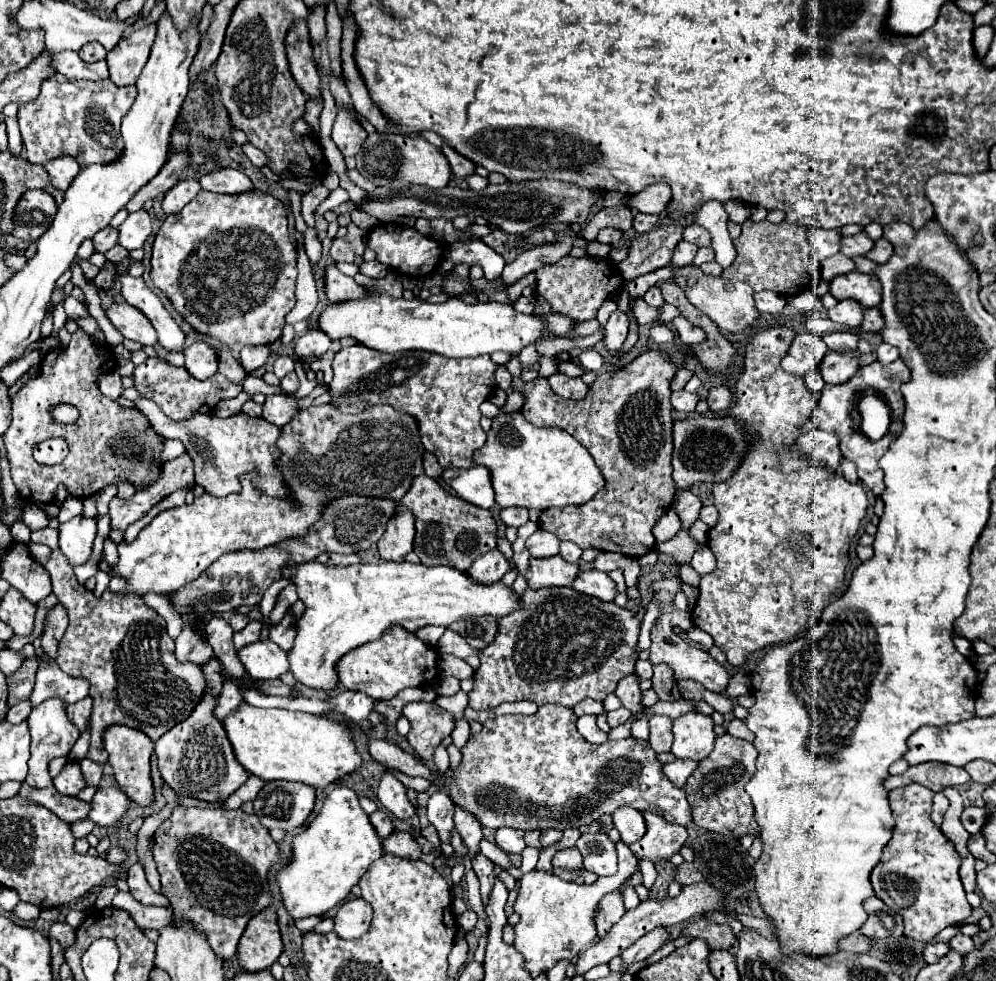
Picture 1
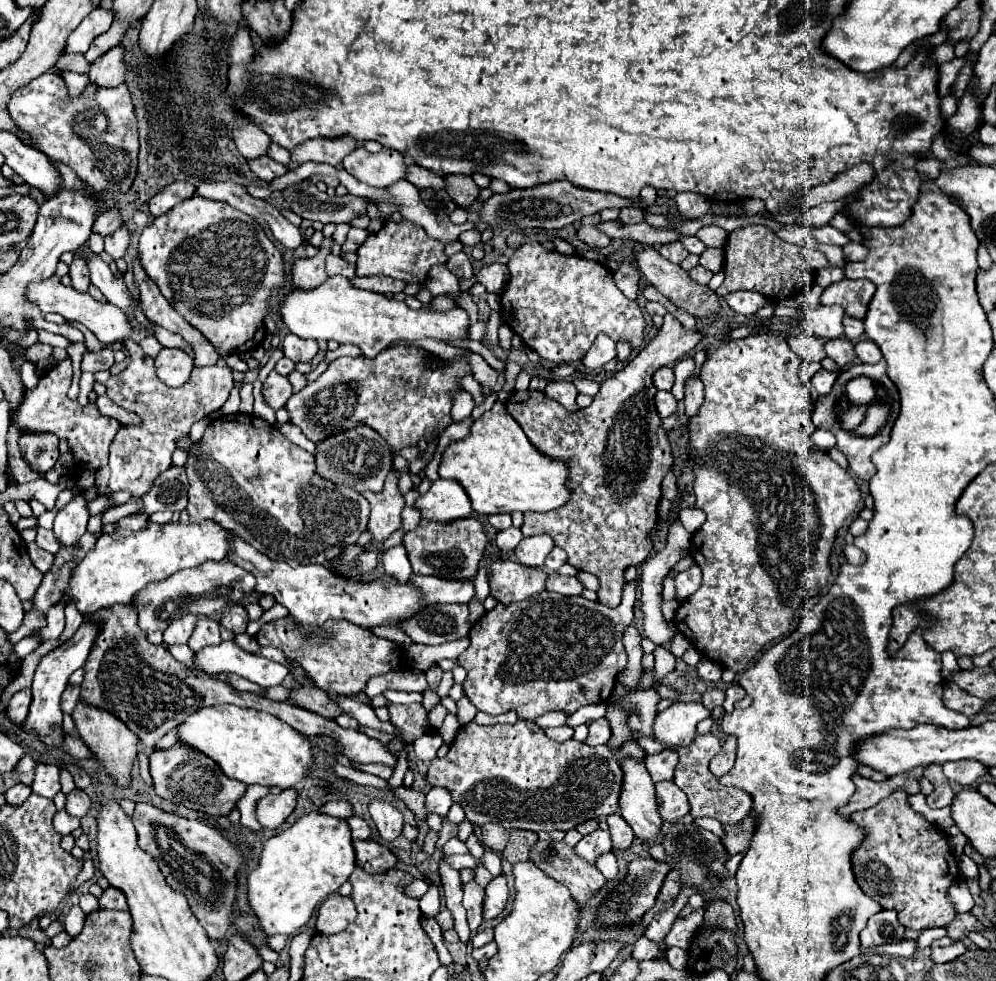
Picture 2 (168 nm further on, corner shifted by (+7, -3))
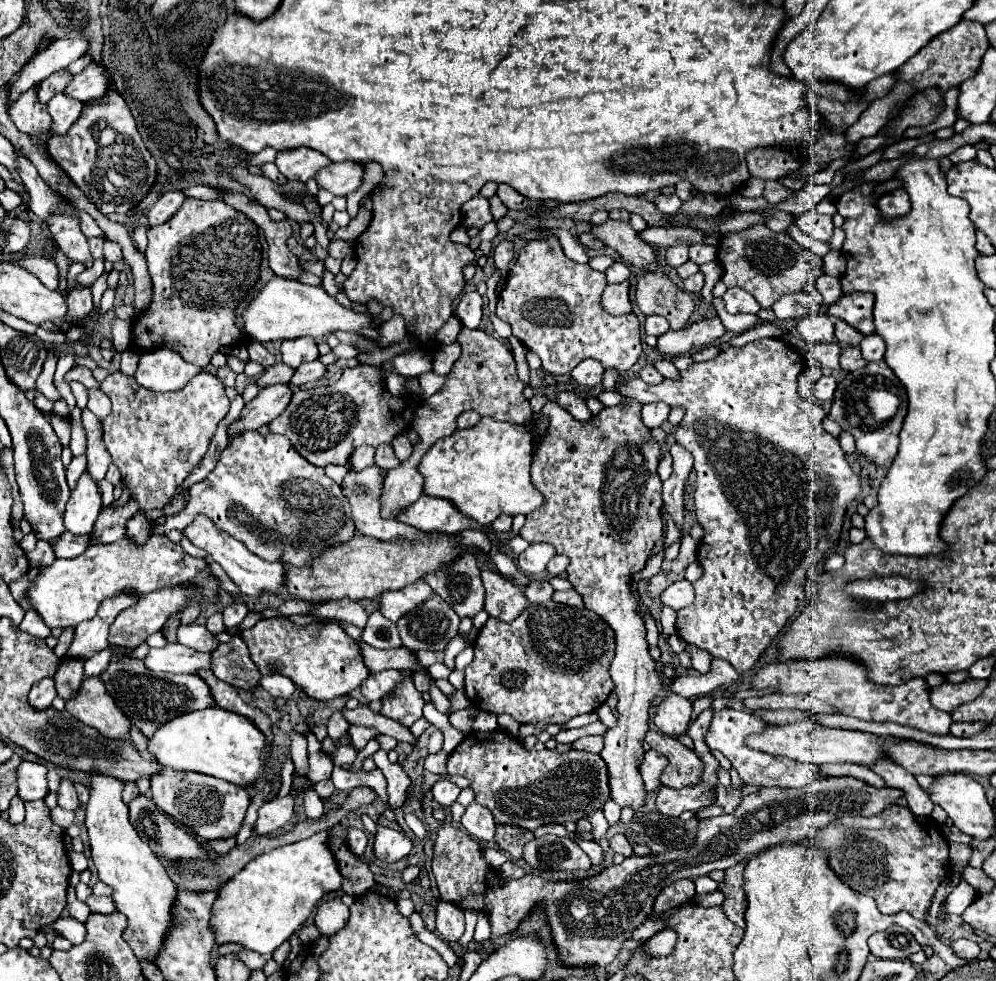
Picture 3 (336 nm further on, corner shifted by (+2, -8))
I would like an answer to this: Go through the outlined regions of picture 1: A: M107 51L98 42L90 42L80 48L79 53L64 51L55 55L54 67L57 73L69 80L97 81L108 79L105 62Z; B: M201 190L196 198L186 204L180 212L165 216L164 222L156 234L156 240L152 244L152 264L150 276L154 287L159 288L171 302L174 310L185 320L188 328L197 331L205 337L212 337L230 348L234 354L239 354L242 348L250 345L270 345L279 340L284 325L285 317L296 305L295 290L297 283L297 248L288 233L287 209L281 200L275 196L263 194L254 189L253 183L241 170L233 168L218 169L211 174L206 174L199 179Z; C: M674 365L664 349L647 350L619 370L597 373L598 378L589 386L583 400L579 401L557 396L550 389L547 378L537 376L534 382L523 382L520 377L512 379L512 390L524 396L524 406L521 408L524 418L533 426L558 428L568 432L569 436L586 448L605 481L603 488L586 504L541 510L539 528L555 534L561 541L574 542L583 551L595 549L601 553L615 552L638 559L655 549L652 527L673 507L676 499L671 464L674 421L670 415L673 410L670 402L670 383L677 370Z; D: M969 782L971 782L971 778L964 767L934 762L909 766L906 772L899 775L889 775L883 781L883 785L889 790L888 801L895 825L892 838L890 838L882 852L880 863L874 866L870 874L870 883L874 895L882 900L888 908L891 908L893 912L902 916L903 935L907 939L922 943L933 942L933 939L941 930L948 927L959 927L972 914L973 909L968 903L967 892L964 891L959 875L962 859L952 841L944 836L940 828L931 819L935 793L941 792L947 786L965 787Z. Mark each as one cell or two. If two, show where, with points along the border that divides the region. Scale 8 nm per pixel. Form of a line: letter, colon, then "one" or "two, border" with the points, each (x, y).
A: two, border (79, 53), (79, 57), (87, 62), (104, 60)
B: two, border (201, 189), (215, 193), (231, 194), (254, 190)
C: one
D: two, border (889, 791), (901, 785), (919, 782), (934, 793)

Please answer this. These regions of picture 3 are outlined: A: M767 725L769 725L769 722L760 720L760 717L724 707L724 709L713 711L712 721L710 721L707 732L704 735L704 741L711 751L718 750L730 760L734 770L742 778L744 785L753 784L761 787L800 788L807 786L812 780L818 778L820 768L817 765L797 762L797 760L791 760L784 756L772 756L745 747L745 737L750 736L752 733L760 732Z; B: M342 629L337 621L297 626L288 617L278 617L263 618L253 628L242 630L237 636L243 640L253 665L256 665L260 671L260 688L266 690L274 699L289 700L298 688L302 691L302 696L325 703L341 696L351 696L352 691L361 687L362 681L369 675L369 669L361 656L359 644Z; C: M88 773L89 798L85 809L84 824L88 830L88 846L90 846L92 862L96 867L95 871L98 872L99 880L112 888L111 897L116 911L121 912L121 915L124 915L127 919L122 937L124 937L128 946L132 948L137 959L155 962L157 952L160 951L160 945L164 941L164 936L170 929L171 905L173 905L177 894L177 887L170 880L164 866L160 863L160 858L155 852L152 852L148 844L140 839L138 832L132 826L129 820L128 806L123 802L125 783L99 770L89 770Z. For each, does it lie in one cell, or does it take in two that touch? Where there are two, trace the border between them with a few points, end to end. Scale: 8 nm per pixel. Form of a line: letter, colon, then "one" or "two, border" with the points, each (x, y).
A: one
B: two, border (261, 677), (266, 674), (279, 672), (285, 675), (297, 687)
C: one

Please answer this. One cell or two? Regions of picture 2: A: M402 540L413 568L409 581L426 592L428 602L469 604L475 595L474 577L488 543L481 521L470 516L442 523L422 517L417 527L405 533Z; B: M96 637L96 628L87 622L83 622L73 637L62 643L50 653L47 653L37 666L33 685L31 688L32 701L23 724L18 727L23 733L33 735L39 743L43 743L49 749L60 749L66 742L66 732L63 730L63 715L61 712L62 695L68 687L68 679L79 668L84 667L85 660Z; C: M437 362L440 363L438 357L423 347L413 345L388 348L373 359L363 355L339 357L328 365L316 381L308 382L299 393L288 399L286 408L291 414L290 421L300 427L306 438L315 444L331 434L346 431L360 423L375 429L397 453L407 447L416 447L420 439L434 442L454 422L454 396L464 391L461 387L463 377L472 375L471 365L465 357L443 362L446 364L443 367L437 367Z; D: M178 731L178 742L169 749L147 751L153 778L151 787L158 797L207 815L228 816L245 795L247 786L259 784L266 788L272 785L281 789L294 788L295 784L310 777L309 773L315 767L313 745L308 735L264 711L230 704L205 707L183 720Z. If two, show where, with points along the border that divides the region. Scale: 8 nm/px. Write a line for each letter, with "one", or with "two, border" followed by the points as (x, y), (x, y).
A: two, border (413, 575), (421, 574), (443, 576), (451, 579), (473, 579)
B: one
C: one
D: two, border (178, 742), (182, 741), (201, 750), (212, 758), (225, 774), (246, 786)

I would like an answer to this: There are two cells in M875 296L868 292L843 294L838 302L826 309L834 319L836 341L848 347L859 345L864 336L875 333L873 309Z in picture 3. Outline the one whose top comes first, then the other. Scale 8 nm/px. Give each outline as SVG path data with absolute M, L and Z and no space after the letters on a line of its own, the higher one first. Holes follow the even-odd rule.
M868 292L843 294L838 302L826 309L827 315L852 326L863 336L875 333L873 309L875 296Z
M835 319L834 320L834 334L836 341L848 347L850 345L859 345L860 341L864 338L861 332L857 332L852 326L845 324L844 321Z

